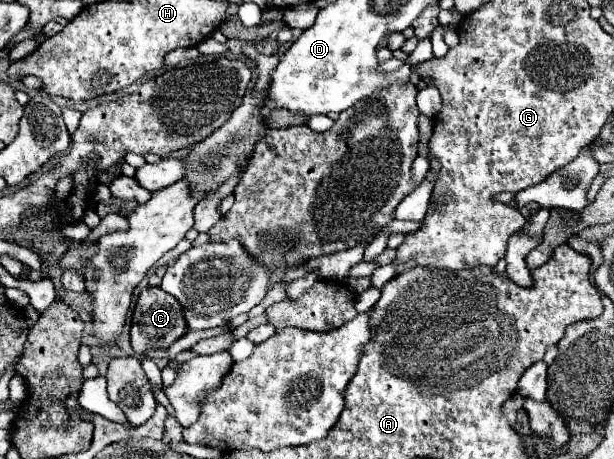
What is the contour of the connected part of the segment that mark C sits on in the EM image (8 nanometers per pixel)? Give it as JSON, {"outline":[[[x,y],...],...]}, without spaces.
{"outline":[[[147,287],[141,291],[137,307],[133,311],[133,325],[131,325],[131,347],[137,355],[145,355],[147,349],[165,349],[173,345],[187,333],[187,321],[183,315],[181,303],[165,293],[161,287]]]}

